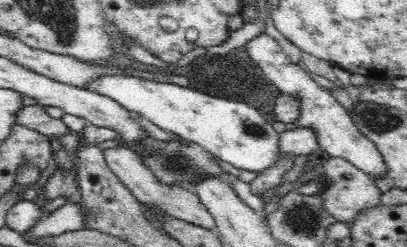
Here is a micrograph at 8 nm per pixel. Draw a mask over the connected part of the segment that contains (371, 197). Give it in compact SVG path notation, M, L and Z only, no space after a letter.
M324 154L320 158L327 177L326 186L322 191L323 208L336 217L335 221L350 224L361 211L381 205L379 198L382 192L376 187L377 180L374 177L367 175L345 159Z

